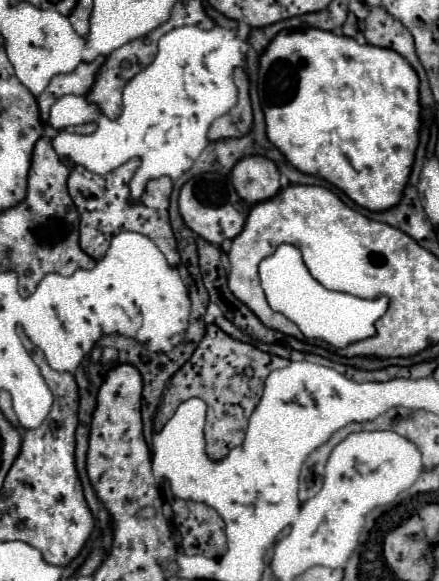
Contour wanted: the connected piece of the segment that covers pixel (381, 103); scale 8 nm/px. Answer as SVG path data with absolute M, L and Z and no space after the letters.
M309 28L303 32L297 30L283 30L275 36L275 40L269 44L265 54L261 56L261 68L259 68L259 98L265 112L267 122L267 138L285 154L285 158L301 172L321 176L339 190L343 190L353 202L359 206L371 210L371 212L383 212L391 206L399 204L399 198L403 196L403 186L407 184L407 178L411 174L411 166L415 160L415 150L419 144L419 126L421 126L421 102L419 102L419 76L411 68L411 64L395 54L395 50L371 46L371 44L359 44L353 38L337 36L327 30Z

